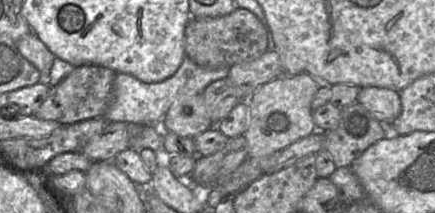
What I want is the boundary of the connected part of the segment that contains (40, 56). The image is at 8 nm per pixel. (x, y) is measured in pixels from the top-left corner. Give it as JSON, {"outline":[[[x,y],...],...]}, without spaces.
{"outline":[[[34,32],[23,35],[16,41],[21,54],[40,72],[40,82],[49,85],[49,75],[56,56]]]}

